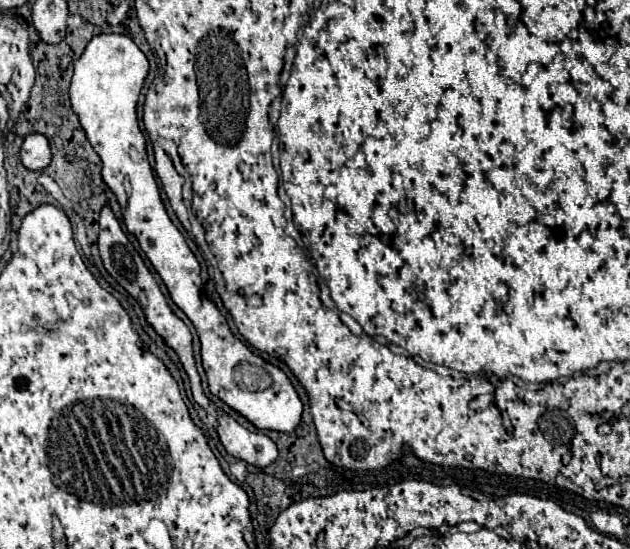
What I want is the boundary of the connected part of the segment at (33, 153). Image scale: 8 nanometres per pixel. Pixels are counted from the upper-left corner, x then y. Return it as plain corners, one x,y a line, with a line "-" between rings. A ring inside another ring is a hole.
31,133
25,137
21,147
21,163
29,171
43,171
51,163
49,141
41,133

